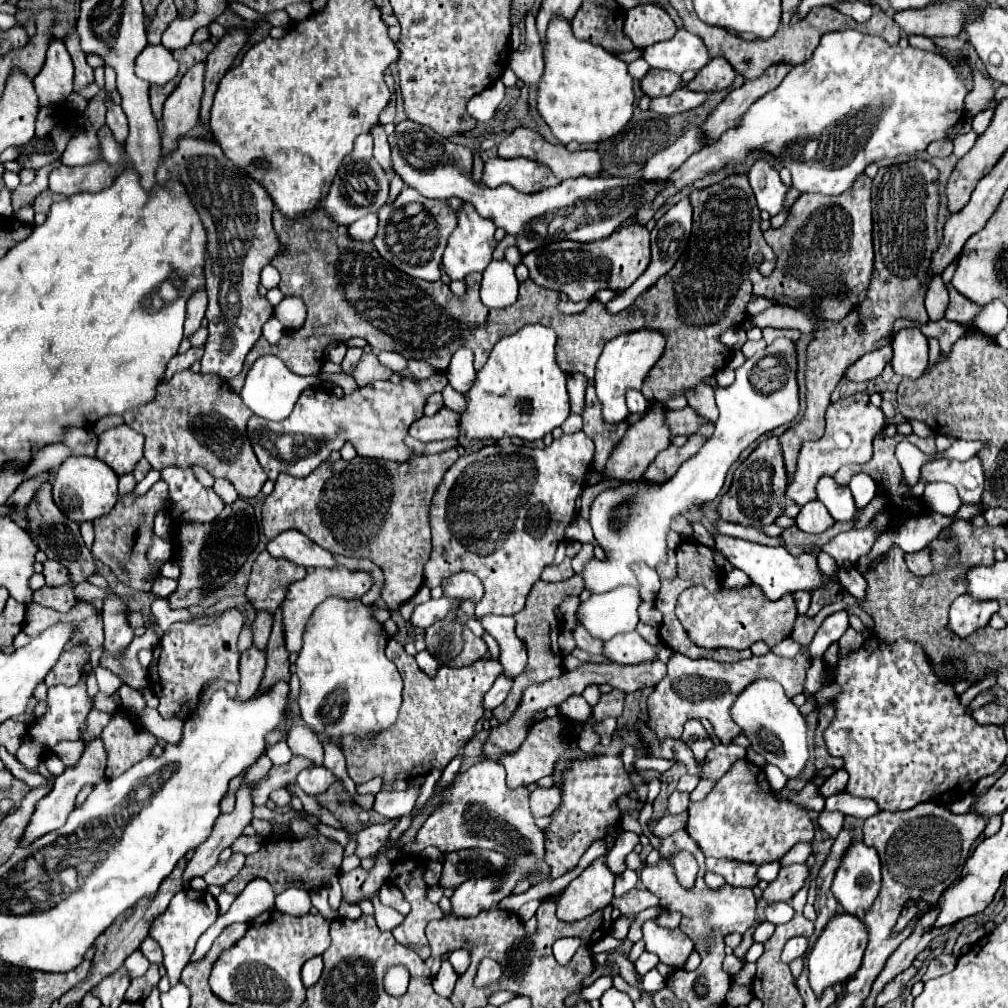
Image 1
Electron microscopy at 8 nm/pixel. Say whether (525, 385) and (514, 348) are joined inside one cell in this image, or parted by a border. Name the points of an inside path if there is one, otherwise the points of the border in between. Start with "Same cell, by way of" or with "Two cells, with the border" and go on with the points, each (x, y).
Same cell, by way of (520, 381)

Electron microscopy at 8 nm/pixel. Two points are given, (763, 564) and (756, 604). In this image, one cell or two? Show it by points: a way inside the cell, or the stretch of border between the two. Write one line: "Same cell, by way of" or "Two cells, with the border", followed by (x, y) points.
Two cells, with the border (753, 585), (757, 585), (762, 590), (765, 598), (773, 602), (784, 598), (784, 595), (793, 594)

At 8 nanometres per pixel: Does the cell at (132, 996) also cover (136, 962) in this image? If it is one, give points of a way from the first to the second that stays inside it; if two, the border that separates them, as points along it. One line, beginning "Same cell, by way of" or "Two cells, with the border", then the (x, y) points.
Two cells, with the border (131, 978), (141, 977), (142, 975), (145, 975), (146, 971), (149, 969), (149, 966), (151, 964)

